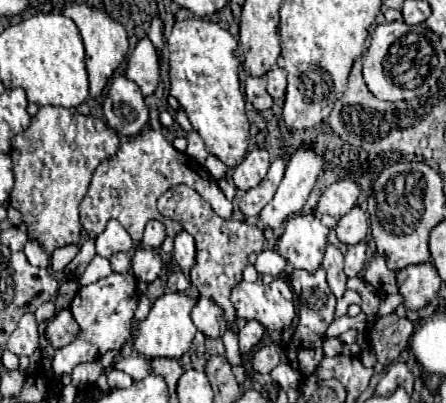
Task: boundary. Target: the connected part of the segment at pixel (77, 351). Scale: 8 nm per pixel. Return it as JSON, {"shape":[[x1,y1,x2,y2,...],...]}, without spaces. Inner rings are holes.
{"shape":[[113,272,111,276,105,276,89,286,83,286,75,294,75,298,69,306,73,318,79,324,79,336,71,344,55,350,55,356,53,356,55,376,61,378,63,374,71,374,71,370,77,364,99,360,107,350,121,350,127,342,131,342,131,338,133,338,133,334,131,334,133,314,135,314,137,302,139,302,137,280,129,272,127,274]]}

